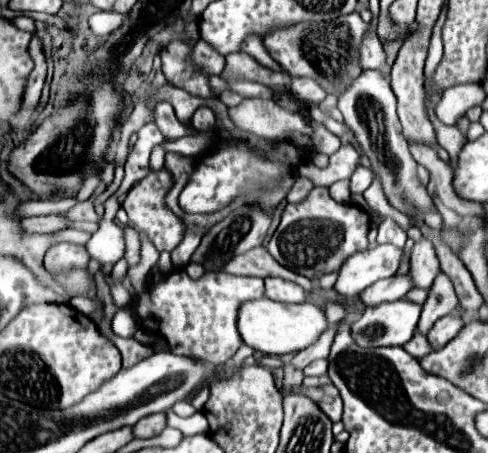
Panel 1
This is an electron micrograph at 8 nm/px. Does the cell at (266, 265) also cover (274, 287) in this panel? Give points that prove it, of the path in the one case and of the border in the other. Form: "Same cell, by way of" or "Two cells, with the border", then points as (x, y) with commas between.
Two cells, with the border (264, 279), (268, 277), (283, 278), (283, 280), (298, 284), (303, 290), (306, 290), (306, 293)

